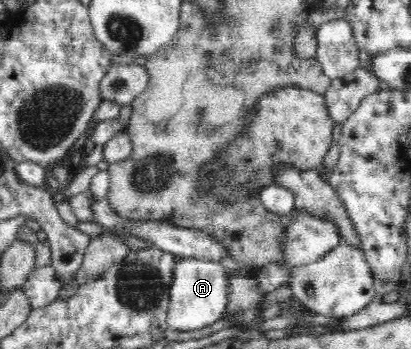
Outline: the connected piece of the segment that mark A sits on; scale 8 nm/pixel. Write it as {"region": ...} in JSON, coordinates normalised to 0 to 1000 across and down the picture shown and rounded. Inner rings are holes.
{"region":[[[436,736],[421,768],[411,819],[411,943],[460,948],[491,943],[533,920],[552,874],[552,756],[543,748],[504,748],[472,736]]]}

